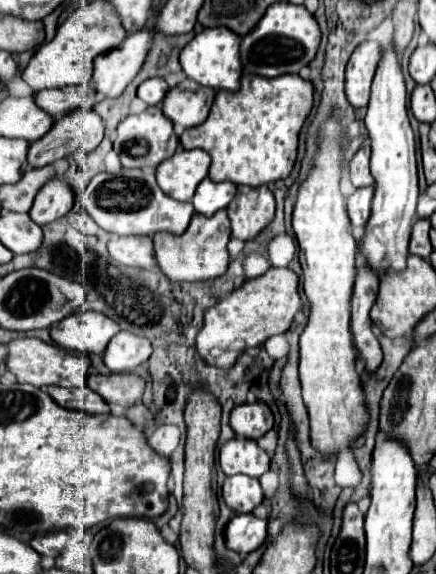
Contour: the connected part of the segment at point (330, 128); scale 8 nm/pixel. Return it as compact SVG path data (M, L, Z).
M334 119L326 121L322 127L322 133L324 133L324 141L320 143L320 153L314 159L314 169L310 171L308 179L302 183L300 193L298 193L292 227L294 227L298 247L300 247L300 263L304 271L304 293L310 301L310 319L300 337L302 397L310 415L312 445L322 455L336 455L342 447L354 445L358 435L364 431L364 425L368 423L368 411L364 405L360 377L356 371L356 351L354 351L352 333L350 333L350 297L352 297L352 285L354 285L354 275L356 275L356 265L354 265L356 241L348 233L350 219L346 213L346 199L340 193L340 179L342 179L342 169L344 169L342 145L338 141L340 123Z

